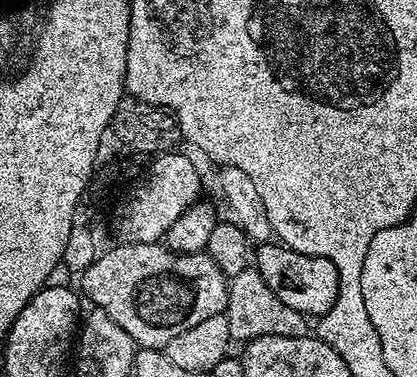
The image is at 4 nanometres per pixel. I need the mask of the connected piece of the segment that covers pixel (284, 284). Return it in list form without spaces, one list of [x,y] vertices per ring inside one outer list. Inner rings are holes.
[[[275,242],[262,245],[258,251],[257,267],[261,278],[265,278],[269,290],[273,290],[273,294],[277,294],[277,298],[281,298],[285,306],[302,312],[308,318],[326,317],[332,311],[330,308],[334,306],[335,299],[341,295],[341,289],[339,271],[331,267],[329,258],[301,254]]]

